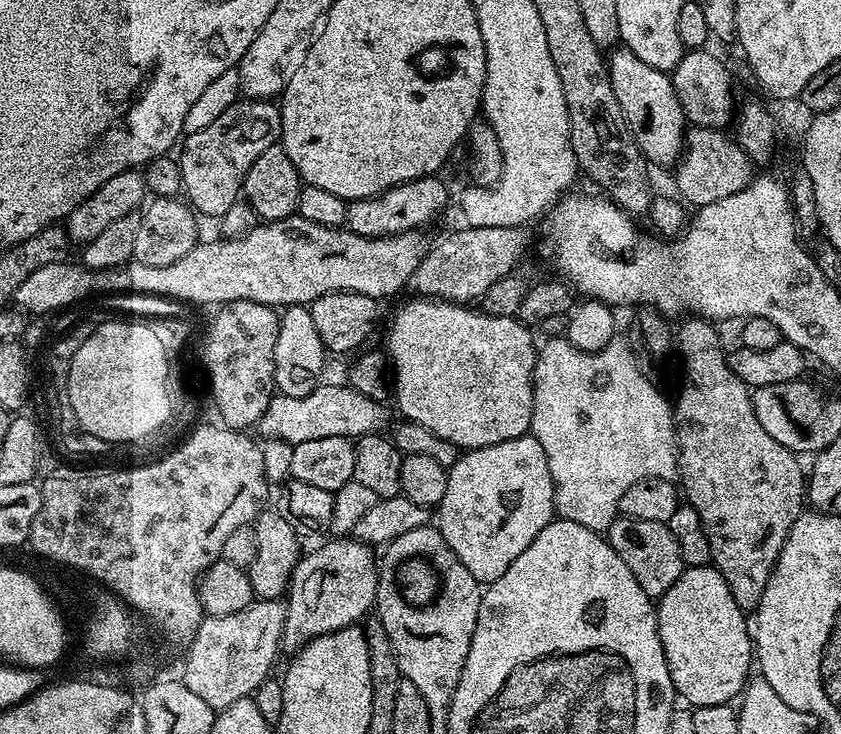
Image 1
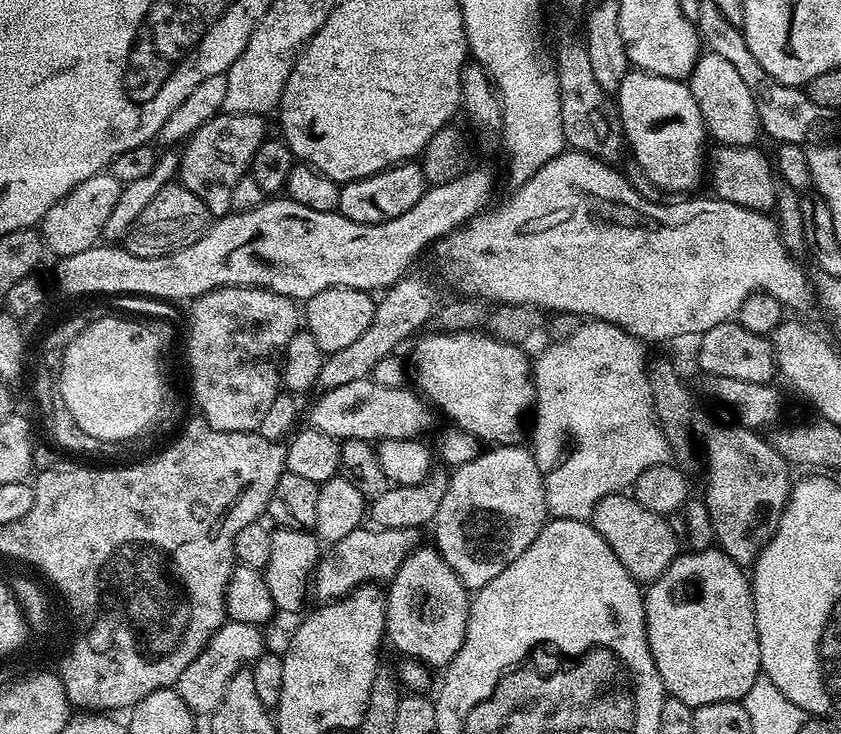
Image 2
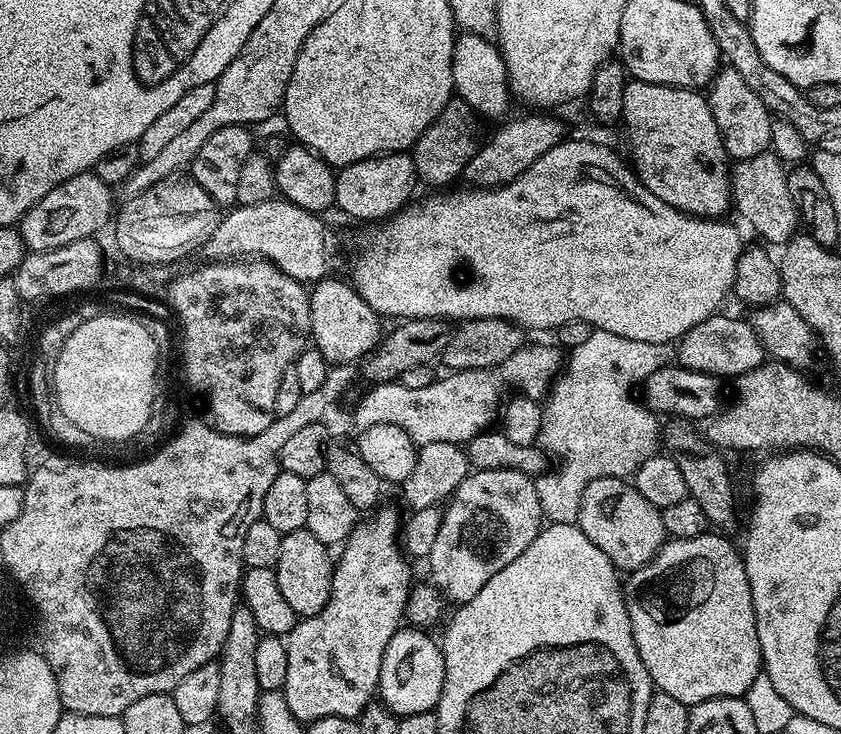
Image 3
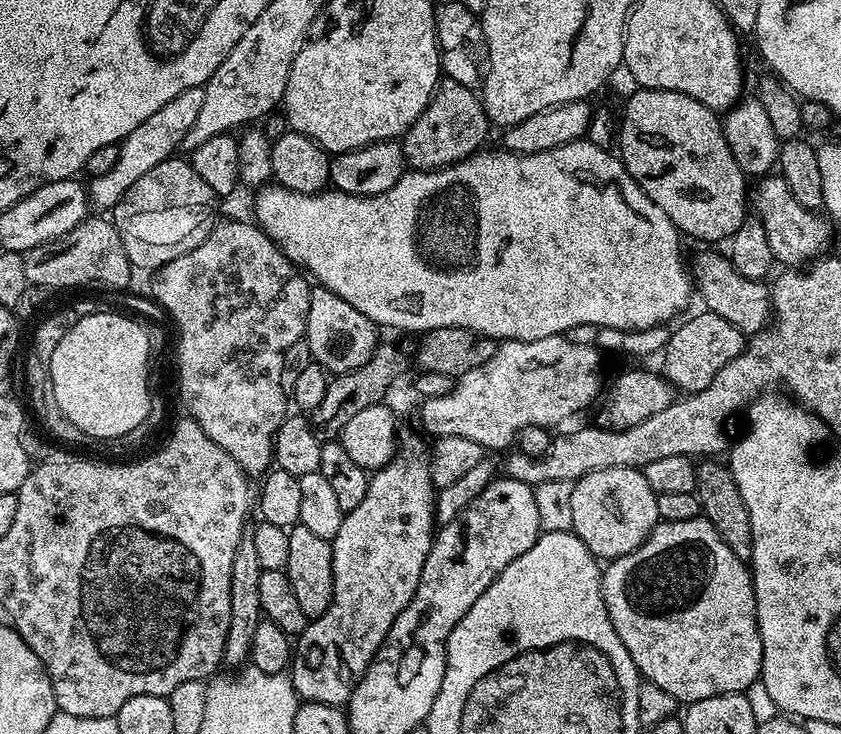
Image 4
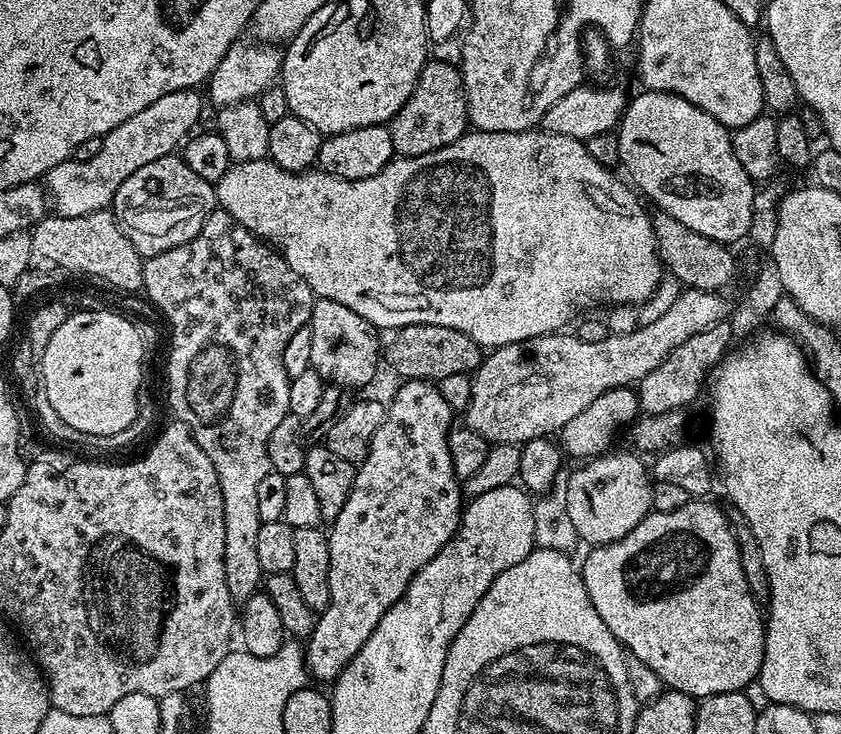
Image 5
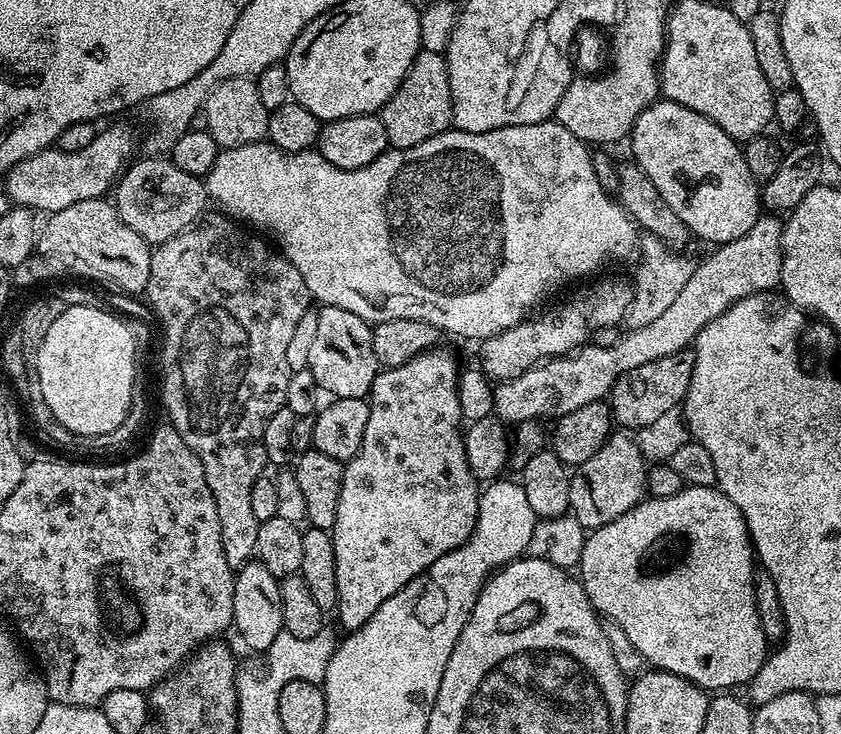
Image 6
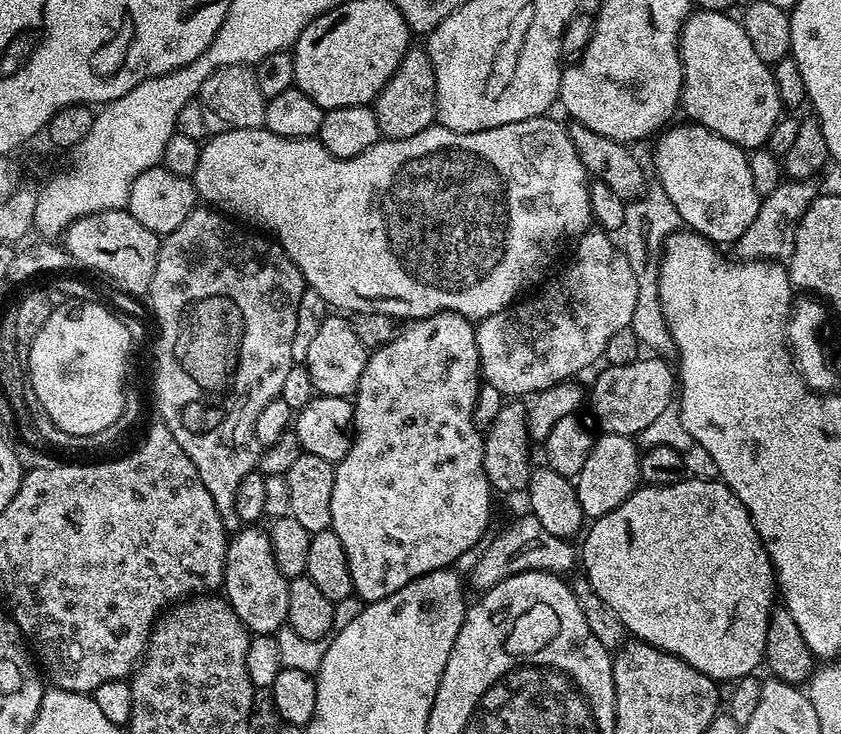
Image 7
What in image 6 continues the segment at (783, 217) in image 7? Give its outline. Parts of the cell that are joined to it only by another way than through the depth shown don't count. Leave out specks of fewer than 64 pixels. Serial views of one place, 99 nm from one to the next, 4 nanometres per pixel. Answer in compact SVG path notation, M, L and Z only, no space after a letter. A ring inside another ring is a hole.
M762 214L742 238L713 247L712 253L701 264L696 264L690 282L682 286L678 298L674 298L674 303L659 318L654 318L650 326L625 331L614 346L603 348L592 342L567 356L535 364L518 378L497 383L494 388L495 415L508 426L527 420L543 421L544 416L565 416L570 410L578 410L578 406L604 400L622 374L646 366L646 362L685 351L698 333L727 308L747 296L771 292L779 285L783 233L784 220L779 215Z

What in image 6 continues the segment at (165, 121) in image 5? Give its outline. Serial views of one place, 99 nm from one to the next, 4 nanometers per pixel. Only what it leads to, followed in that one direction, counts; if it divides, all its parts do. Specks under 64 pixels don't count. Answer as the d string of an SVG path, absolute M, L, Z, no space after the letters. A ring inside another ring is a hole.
M112 124L105 132L97 131L90 146L83 150L66 153L57 146L46 148L18 162L6 173L6 195L13 205L30 208L37 214L66 210L66 206L74 206L74 202L99 200L107 197L110 189L119 181L124 169L133 159L132 151L135 148L136 140L124 124Z

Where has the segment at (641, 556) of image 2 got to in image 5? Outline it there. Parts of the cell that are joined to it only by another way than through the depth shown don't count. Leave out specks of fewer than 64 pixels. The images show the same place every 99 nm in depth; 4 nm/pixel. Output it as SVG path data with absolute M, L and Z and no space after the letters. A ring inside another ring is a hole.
M609 450L602 456L593 456L581 468L572 472L568 485L562 488L566 514L574 522L581 541L588 546L618 542L642 522L652 511L652 485L650 468L643 464L635 451Z

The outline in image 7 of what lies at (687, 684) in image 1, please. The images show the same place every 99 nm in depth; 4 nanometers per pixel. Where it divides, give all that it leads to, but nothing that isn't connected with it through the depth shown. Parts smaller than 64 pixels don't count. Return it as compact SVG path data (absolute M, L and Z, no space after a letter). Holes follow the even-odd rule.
M685 478L673 484L641 486L636 489L633 496L626 498L626 502L622 502L622 506L610 510L610 514L595 517L587 525L582 536L583 540L584 548L582 544L578 552L582 568L584 564L583 575L598 594L598 598L602 598L602 602L606 602L606 606L610 606L610 610L614 610L614 614L618 614L618 618L622 618L625 629L635 639L686 661L690 666L694 666L694 670L706 674L717 682L743 680L744 677L753 675L757 671L756 667L761 667L764 664L768 615L774 607L772 599L777 599L778 596L776 573L772 571L772 559L768 557L764 543L758 538L758 530L754 526L746 506L742 506L742 502L733 494L732 489L727 484L719 479L694 480Z

